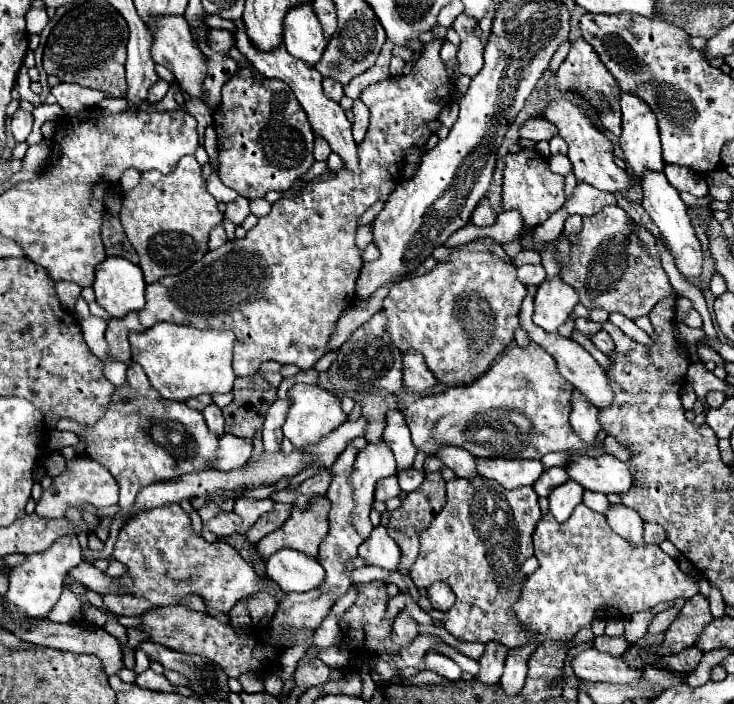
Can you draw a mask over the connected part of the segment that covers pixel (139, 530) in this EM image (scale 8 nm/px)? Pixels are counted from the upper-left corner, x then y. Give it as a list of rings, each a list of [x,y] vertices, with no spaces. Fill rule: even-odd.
[[[180,505],[152,509],[152,513],[140,513],[136,521],[128,521],[128,525],[124,525],[118,533],[112,557],[128,567],[124,593],[148,597],[154,605],[174,605],[180,603],[182,597],[196,593],[216,611],[230,613],[240,599],[270,587],[276,587],[276,603],[288,595],[270,579],[256,577],[256,571],[228,543],[206,543],[204,537],[196,535],[192,531],[190,517]]]

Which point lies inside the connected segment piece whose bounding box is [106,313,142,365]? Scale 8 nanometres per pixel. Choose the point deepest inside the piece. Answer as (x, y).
(117, 333)

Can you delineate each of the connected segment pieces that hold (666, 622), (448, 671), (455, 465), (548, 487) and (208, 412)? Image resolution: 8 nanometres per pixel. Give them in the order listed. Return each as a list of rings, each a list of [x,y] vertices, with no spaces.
[[[668,607],[668,609],[664,609],[664,611],[660,611],[654,619],[652,619],[652,623],[650,623],[650,627],[648,627],[648,633],[650,635],[656,635],[656,633],[664,633],[668,627],[670,627],[670,623],[678,617],[678,609],[676,607]]]
[[[428,651],[426,665],[428,665],[430,671],[436,671],[438,675],[442,675],[448,681],[460,681],[462,679],[462,669],[452,659],[448,659],[448,657],[440,655],[440,653]]]
[[[444,447],[440,449],[440,453],[436,453],[438,459],[442,459],[442,463],[446,467],[450,467],[458,477],[466,477],[472,479],[478,475],[476,471],[476,459],[464,451],[464,449],[456,449],[456,447]]]
[[[564,467],[546,469],[546,471],[540,475],[540,479],[536,481],[534,491],[538,493],[538,497],[548,497],[552,489],[556,489],[556,487],[562,485],[562,483],[566,483],[568,479],[570,479],[570,477],[568,477],[568,473],[566,473]]]
[[[208,405],[208,409],[204,409],[202,415],[204,415],[204,419],[206,419],[208,429],[210,429],[214,435],[222,437],[222,435],[224,435],[224,417],[222,417],[220,407],[218,407],[218,405]]]

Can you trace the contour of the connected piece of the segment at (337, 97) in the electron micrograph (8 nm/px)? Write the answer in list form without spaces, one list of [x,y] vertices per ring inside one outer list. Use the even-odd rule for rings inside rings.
[[[326,77],[323,78],[322,86],[324,93],[328,98],[338,103],[340,102],[341,98],[344,95],[344,90],[343,90],[343,86],[340,85],[338,81],[332,81],[330,77]]]

